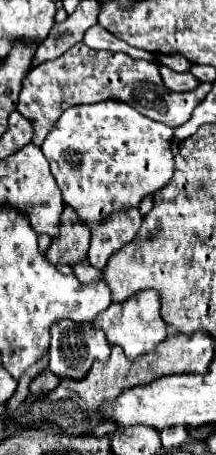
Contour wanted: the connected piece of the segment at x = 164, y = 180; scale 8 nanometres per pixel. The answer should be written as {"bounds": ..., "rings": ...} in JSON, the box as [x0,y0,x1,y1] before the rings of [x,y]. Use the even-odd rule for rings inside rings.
{"bounds":[42,100,174,230],"rings":[[[104,100],[96,104],[68,108],[56,120],[54,128],[48,132],[42,144],[42,152],[50,164],[58,188],[62,190],[64,202],[74,208],[84,226],[94,230],[112,212],[138,208],[144,196],[152,196],[154,192],[158,192],[168,184],[174,172],[174,158],[170,152],[170,144],[172,144],[172,128],[142,116],[126,102]]]}

